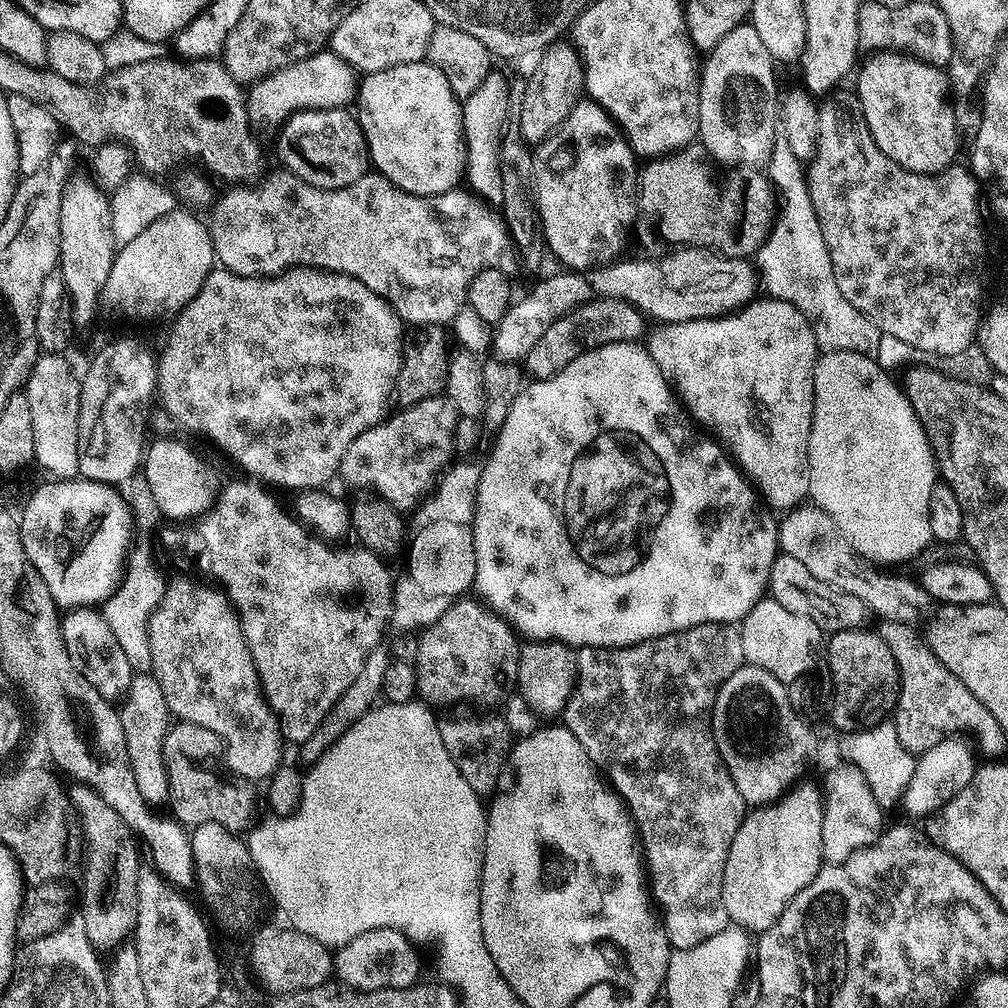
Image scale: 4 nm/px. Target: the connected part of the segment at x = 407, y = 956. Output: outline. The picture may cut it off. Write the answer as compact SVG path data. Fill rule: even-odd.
M375 928L366 934L358 934L350 942L337 947L334 952L334 976L341 984L350 988L358 988L361 992L378 990L379 988L408 988L417 983L420 976L420 960L416 957L417 949L411 940L393 928Z

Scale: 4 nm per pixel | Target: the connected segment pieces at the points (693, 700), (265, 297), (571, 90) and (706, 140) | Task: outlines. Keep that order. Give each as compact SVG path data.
M699 624L634 646L582 648L576 652L576 687L572 689L572 696L564 707L562 724L570 730L570 734L574 734L574 738L578 738L578 742L582 742L586 754L590 754L597 769L610 781L616 795L628 805L628 810L636 821L636 831L642 845L642 859L646 865L647 879L650 881L650 892L662 913L664 932L673 949L698 946L698 942L706 942L706 938L714 938L718 930L729 927L730 924L722 902L722 874L726 866L726 858L730 854L730 842L734 842L734 834L738 834L738 826L742 826L744 821L746 805L722 762L722 754L718 754L718 746L714 742L712 733L712 707L718 690L726 682L726 678L730 678L734 670L744 667L745 663L739 627L730 624Z
M216 266L209 272L207 278L202 282L202 290L198 290L198 294L183 310L175 316L171 321L172 329L166 332L167 340L165 346L159 349L158 363L156 366L156 392L160 401L159 407L165 408L176 419L177 425L181 429L189 428L192 432L201 432L208 439L213 440L222 451L226 452L240 467L250 472L251 477L257 478L259 481L274 484L278 488L296 488L295 490L320 490L333 479L337 479L340 471L340 463L346 454L346 450L350 446L350 442L354 442L354 438L358 438L358 434L362 434L366 430L370 430L374 426L381 424L389 415L388 400L393 399L396 390L396 379L398 378L398 370L400 369L400 358L404 350L404 334L406 325L401 320L400 315L392 309L388 301L381 298L378 294L374 294L374 290L370 290L370 286L362 286L362 282L358 282L358 278L347 276L345 272L327 272L325 268L287 268L285 272L278 273L277 276L239 276L230 270Z
M557 42L548 45L539 53L536 65L528 76L524 97L520 100L520 117L515 117L515 127L520 129L522 138L535 146L545 140L553 130L570 114L574 105L580 103L584 86L584 64L576 45L571 42Z
M745 22L734 30L730 30L730 34L726 34L726 38L722 38L722 42L718 42L718 46L710 49L707 56L708 61L705 64L703 61L700 74L700 105L698 106L698 114L700 115L699 143L704 145L709 157L720 166L739 166L741 168L759 169L761 166L767 165L770 154L774 150L775 120L778 101L778 93L776 94L776 72L772 69L774 67L772 55L768 53L766 46L762 46L762 38L758 38L758 30L754 30L752 23Z

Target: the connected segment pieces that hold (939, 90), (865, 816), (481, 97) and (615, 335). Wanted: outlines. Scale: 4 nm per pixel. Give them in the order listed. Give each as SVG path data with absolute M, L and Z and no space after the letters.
M878 52L867 59L855 73L856 96L860 99L858 111L864 115L874 142L878 142L878 150L898 162L898 166L922 174L953 167L957 163L960 132L956 129L947 71L913 60L903 52Z
M840 762L840 765L825 778L824 784L822 783L822 799L822 854L827 863L840 864L846 858L850 858L850 854L868 848L879 838L886 824L883 816L885 813L874 798L862 770L855 765Z
M489 71L474 94L463 97L464 149L466 150L466 184L482 200L498 206L502 202L500 143L508 120L508 80L500 72Z
M593 298L572 312L566 313L564 317L558 318L529 350L528 355L522 360L523 367L532 380L550 378L558 374L558 370L574 362L574 358L592 348L623 340L639 341L640 319L642 319L641 313L626 300Z

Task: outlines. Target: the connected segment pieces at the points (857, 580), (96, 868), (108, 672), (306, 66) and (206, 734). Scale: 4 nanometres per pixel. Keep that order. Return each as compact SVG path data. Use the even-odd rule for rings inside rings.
M797 506L787 513L785 520L778 524L780 533L779 551L783 555L802 562L818 582L826 582L846 594L854 594L854 598L862 598L869 611L880 615L881 621L893 620L913 626L920 626L924 619L927 621L934 612L934 601L926 594L915 579L907 580L904 576L895 576L895 571L881 570L877 565L859 557L851 547L840 545L842 535L832 520L818 506ZM933 607L933 608L932 608ZM929 615L929 616L928 616ZM928 616L928 617L927 617Z
M79 788L76 791L76 800L80 811L79 823L82 825L83 835L86 837L86 863L83 865L83 868L85 867L84 901L81 904L79 901L78 916L84 921L86 938L90 938L90 942L95 946L97 952L107 954L108 951L111 953L113 950L119 949L125 943L123 940L127 936L129 939L136 931L136 923L138 922L138 874L142 867L142 861L140 861L140 850L142 854L142 848L132 829L126 826L126 822L122 822L122 818L118 818L118 814L114 810L110 810L110 806L106 806L106 802L102 802L102 798L94 789Z
M92 606L65 611L60 621L60 629L64 645L81 662L86 682L90 682L90 686L94 686L94 690L98 690L104 700L123 701L130 690L134 661L126 658L126 648L118 646L118 638L114 638L110 626L106 626L103 611Z
M321 50L312 56L302 58L293 64L287 64L282 70L270 74L265 80L257 80L247 89L248 124L253 133L275 133L296 112L318 110L319 108L348 108L355 101L358 91L358 73L343 58L331 50Z
M173 723L164 743L164 765L168 775L167 807L172 808L171 815L185 826L213 820L227 825L229 831L236 834L241 831L239 828L251 829L257 819L256 792L252 789L255 787L241 776L208 768L208 760L219 761L221 756L222 745L214 730L206 730L197 724Z

